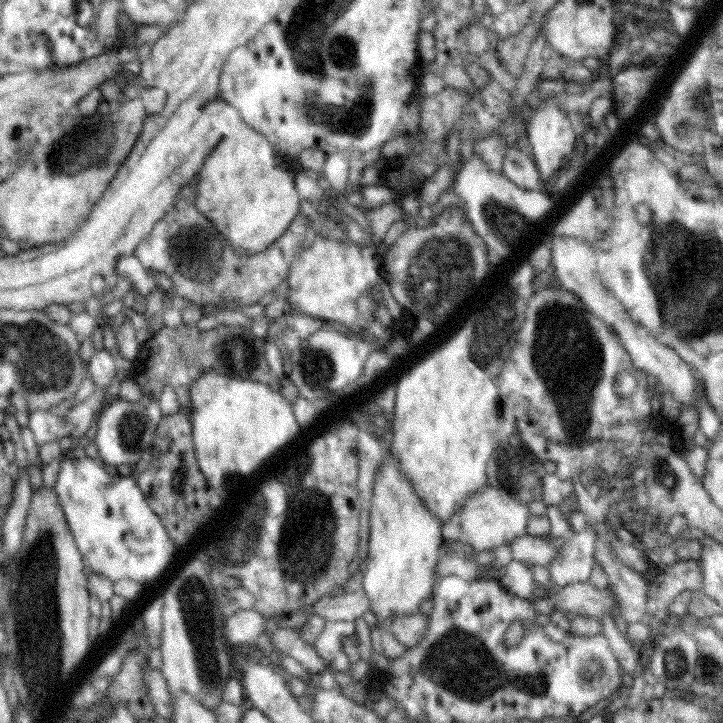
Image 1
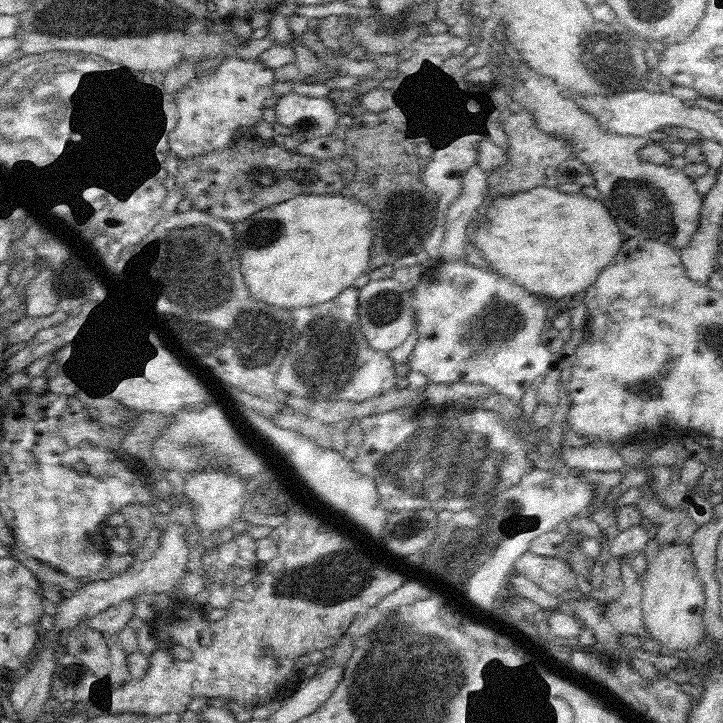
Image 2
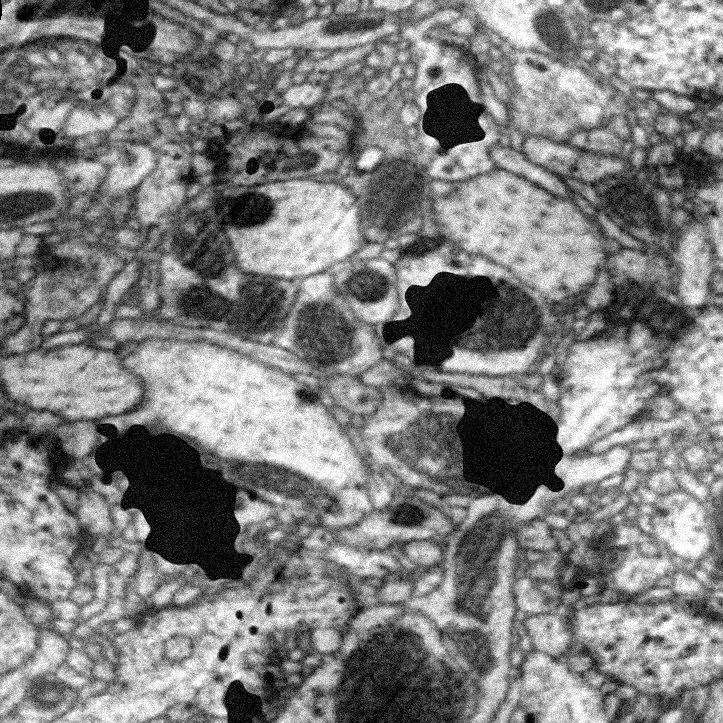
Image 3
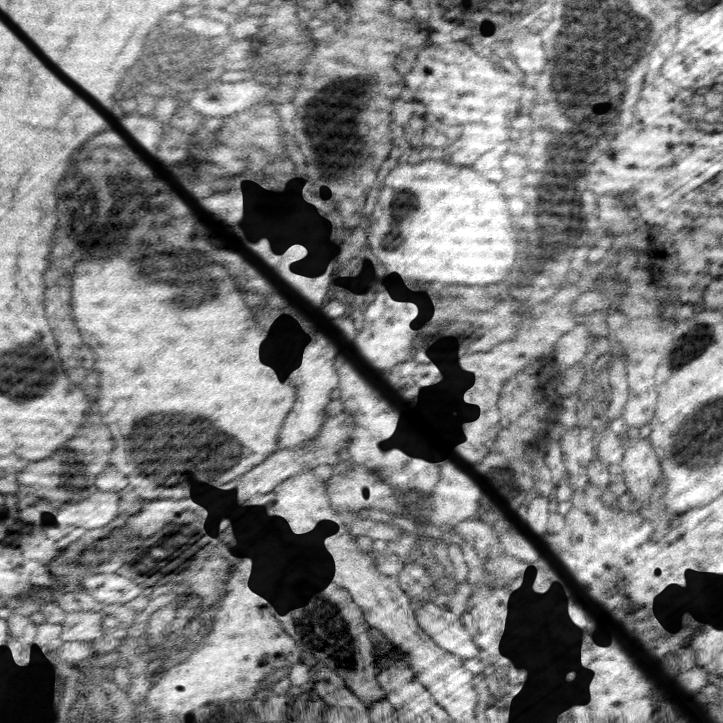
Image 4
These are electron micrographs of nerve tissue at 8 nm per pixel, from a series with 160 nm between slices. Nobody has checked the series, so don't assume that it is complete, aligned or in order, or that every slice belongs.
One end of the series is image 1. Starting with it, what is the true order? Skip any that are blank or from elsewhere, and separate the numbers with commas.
1, 2, 3, 4

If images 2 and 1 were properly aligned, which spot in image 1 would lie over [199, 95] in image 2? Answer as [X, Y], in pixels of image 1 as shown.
[106, 552]

